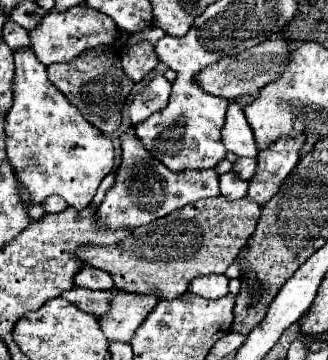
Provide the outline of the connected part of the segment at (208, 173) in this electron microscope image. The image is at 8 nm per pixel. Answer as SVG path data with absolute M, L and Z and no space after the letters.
M128 128L122 136L122 164L118 168L116 184L106 194L106 200L98 208L96 224L104 230L128 230L144 226L156 218L162 218L190 202L202 200L202 198L214 198L220 196L218 188L218 174L216 170L190 170L174 174L164 164L158 164L158 160L150 160L150 154L138 144L138 138L134 136L134 128Z

